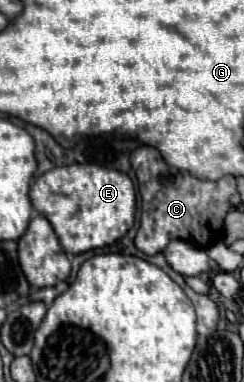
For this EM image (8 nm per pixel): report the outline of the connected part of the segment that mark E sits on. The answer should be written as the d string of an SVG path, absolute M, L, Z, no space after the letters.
M98 164L58 166L42 174L30 188L30 200L48 218L62 248L70 254L114 244L134 224L136 214L136 192L130 176Z

